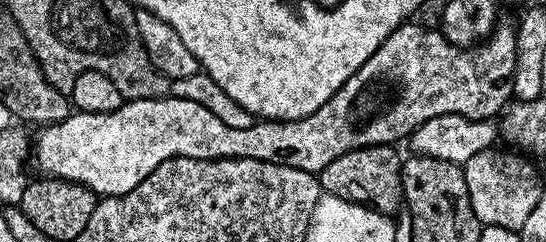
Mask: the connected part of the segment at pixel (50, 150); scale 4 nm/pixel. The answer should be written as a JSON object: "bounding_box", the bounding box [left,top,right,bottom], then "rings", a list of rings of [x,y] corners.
{"bounding_box":[33,22,517,198],"rings":[[[408,22],[402,24],[397,30],[393,30],[389,34],[389,38],[385,38],[385,42],[368,60],[354,72],[346,82],[341,86],[341,90],[337,90],[337,94],[333,94],[333,98],[329,98],[329,102],[325,102],[325,106],[321,106],[313,114],[309,114],[300,120],[263,120],[256,122],[253,126],[249,126],[245,130],[237,130],[233,126],[225,126],[225,122],[221,122],[221,118],[215,117],[211,111],[205,110],[205,106],[197,106],[197,102],[189,102],[182,100],[170,94],[163,97],[161,100],[129,100],[121,105],[117,110],[113,110],[109,114],[89,114],[88,112],[72,111],[70,116],[66,116],[61,122],[56,124],[48,124],[42,129],[43,132],[39,137],[34,137],[33,140],[33,164],[40,168],[40,173],[50,174],[56,180],[68,180],[69,183],[83,184],[91,192],[99,198],[109,196],[124,196],[133,191],[142,180],[144,180],[150,172],[157,170],[157,166],[161,166],[161,162],[165,162],[174,156],[184,156],[185,158],[197,158],[198,160],[224,160],[225,158],[253,158],[261,162],[273,162],[274,164],[284,164],[285,166],[293,166],[297,170],[305,170],[316,174],[322,173],[328,166],[329,162],[333,162],[333,158],[337,158],[341,154],[345,154],[354,148],[368,148],[369,146],[377,146],[378,144],[394,145],[395,140],[410,137],[411,133],[416,128],[422,126],[429,118],[437,118],[441,114],[457,114],[464,116],[470,120],[490,120],[498,117],[500,113],[508,107],[509,101],[512,99],[511,83],[513,82],[513,72],[515,63],[517,62],[517,42],[515,41],[515,28],[512,25],[496,23],[494,31],[491,32],[482,42],[476,43],[472,47],[459,47],[449,43],[439,30],[434,27],[422,28],[416,22]]]}

